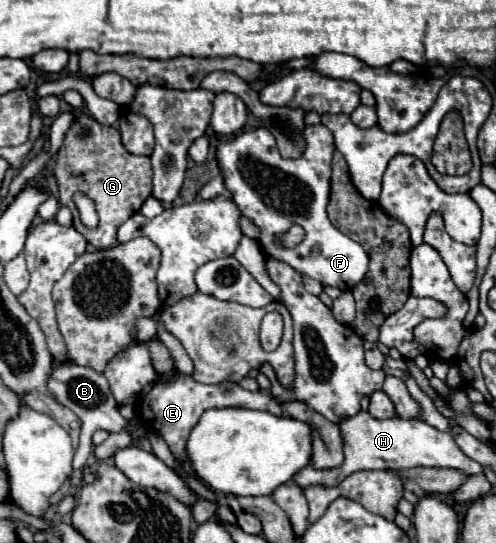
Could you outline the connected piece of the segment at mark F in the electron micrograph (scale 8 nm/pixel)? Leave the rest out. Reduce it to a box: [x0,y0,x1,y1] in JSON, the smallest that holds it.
[212,124,368,290]

